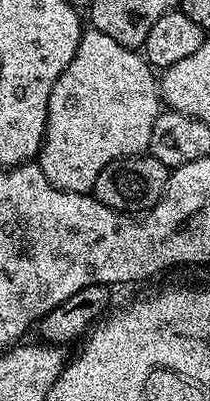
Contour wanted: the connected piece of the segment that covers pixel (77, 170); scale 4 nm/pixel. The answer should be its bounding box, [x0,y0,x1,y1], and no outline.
[39,29,162,194]

